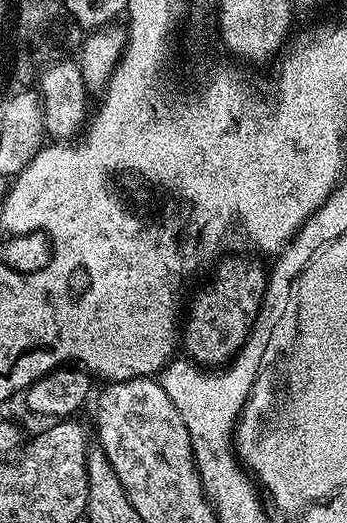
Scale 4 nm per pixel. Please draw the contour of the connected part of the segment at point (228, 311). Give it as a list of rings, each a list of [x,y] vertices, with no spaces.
[[[241,255],[223,259],[212,268],[213,276],[190,299],[188,296],[179,327],[179,343],[183,351],[185,347],[184,354],[205,369],[221,369],[236,359],[238,351],[251,338],[249,330],[261,311],[261,302],[267,299],[266,264]]]

